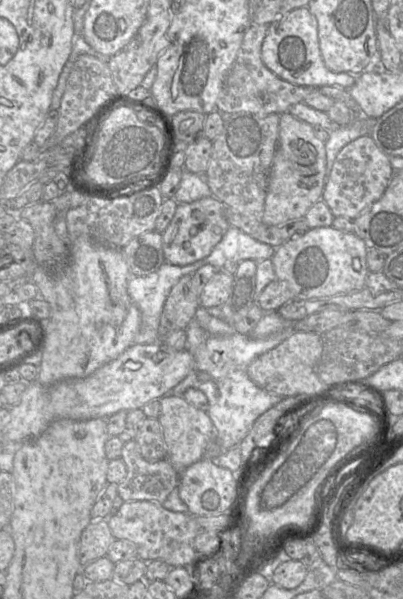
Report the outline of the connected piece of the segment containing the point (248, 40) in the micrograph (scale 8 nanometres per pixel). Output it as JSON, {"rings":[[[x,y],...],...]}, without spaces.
{"rings":[[[252,24],[243,37],[234,65],[228,73],[221,93],[216,102],[216,109],[225,113],[246,112],[256,115],[283,114],[296,104],[303,103],[313,93],[320,93],[335,101],[343,102],[356,113],[364,117],[357,103],[350,96],[348,89],[335,86],[302,87],[293,85],[270,71],[262,61],[261,50],[267,35],[268,25]]]}

